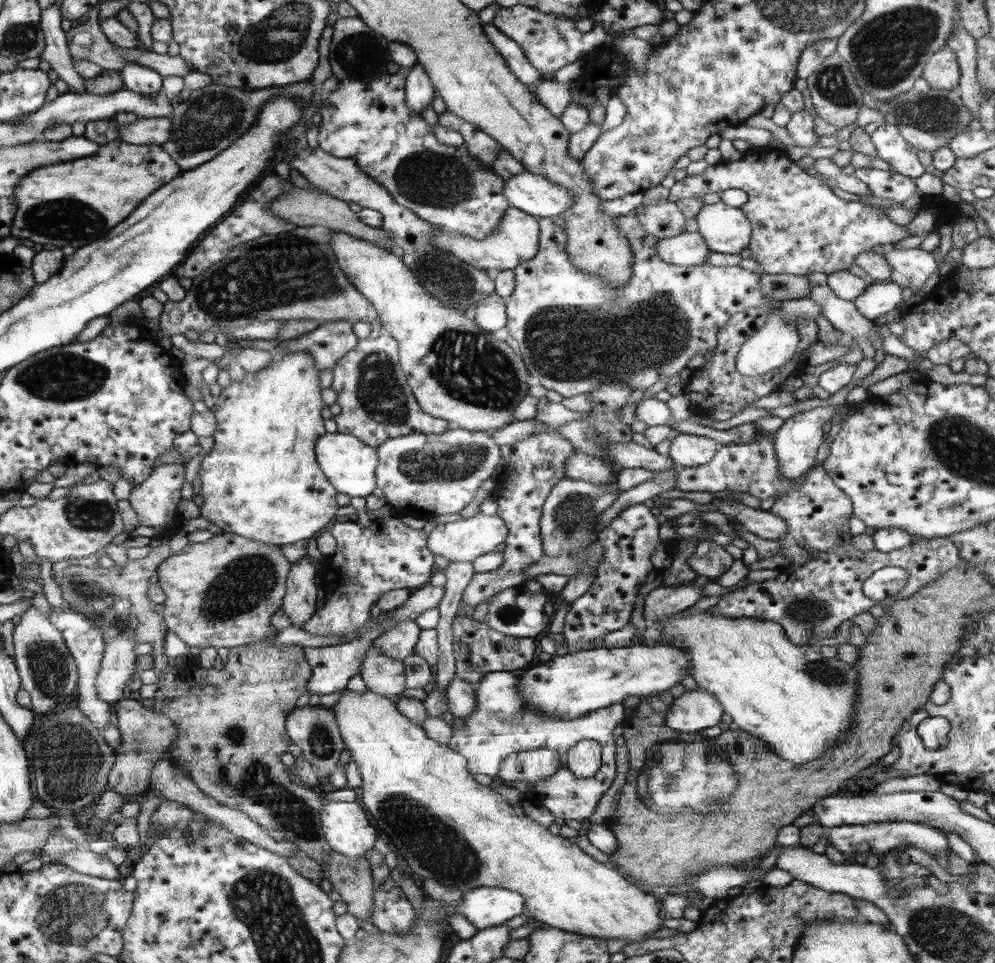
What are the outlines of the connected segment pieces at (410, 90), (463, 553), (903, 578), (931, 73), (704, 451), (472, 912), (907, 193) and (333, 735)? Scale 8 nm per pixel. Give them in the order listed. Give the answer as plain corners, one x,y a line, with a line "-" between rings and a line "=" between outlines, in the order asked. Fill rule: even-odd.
420,64
410,68
406,78
406,101
407,105
422,116
421,110
432,105
435,88
431,83
428,73
=
476,514
473,518
462,518
454,522
437,525
430,532
429,548
438,556
448,558
452,563
471,563
479,556
496,551
496,547
505,543
508,527
497,515
=
887,566
875,570
863,584
863,594
876,602
896,595
907,585
909,574
906,569
=
948,46
932,54
922,72
922,78
931,88
940,90
956,90
960,75
956,55
=
678,433
670,441
668,455
678,468
705,466
714,458
718,446
705,436
=
480,886
465,892
461,897
464,915
477,929
487,929
506,923
525,912
521,894
505,888
=
858,168
853,175
866,183
872,196
892,200
895,206
917,194
914,179
894,170
=
316,704
316,706
296,706
288,714
286,727
287,734
291,737
292,743
298,746
302,750
304,758
307,758
307,761
311,762
312,766
315,766
320,782
327,780
330,772
336,768
340,754
346,749
340,734
335,712
319,704

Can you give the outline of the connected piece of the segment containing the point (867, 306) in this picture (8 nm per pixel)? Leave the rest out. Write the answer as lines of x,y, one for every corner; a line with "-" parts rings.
891,280
887,283
872,282
853,303
862,316
874,321
878,316
896,310
896,305
902,302
902,289

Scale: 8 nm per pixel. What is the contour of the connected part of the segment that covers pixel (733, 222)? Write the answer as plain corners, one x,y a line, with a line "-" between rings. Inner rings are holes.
722,201
703,205
694,225
711,252
740,255
751,241
751,222
745,212

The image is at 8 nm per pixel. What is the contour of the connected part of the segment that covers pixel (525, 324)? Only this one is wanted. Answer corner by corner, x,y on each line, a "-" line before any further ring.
633,213
628,215
617,216
618,230
628,239
630,250
633,254
632,274
628,282
621,287
611,287
605,278
598,275
586,274
582,270
578,270
572,266
569,254
565,252
565,242
567,241
567,232
565,229
565,220
562,215
550,218
536,217
539,224
539,247
538,252
534,258
529,258
528,262
522,262
513,271
515,274
515,287
510,296
505,297
505,305
507,306
507,325
505,326
509,332
509,336
516,342
518,346
519,355
523,358
524,366
528,369
529,374
538,377
538,382
548,390
554,390
561,394
563,398
570,398
571,396
578,396
584,393
592,392
597,389
597,386
606,382
607,380
621,380
629,384
633,390
644,390
650,388
656,382
660,382
660,378
671,377
676,372
682,371
688,366
689,360
697,356
699,352
709,353
717,345
717,334
721,328
727,325
730,317
738,311
748,308
765,309
767,312
767,319
760,328
754,330
752,336
744,341
736,356
735,367
738,373
745,376
756,377
766,373
772,373
777,368
788,364
799,352
798,342
800,336
798,335
798,318
808,318
808,320
815,320
817,316
823,314
822,307
814,302
814,299
803,297
801,299
776,300
764,295
760,289
760,275
754,271
744,270
740,266
677,266
668,264
660,258
657,253
657,242
659,238
650,234
643,224
634,216

